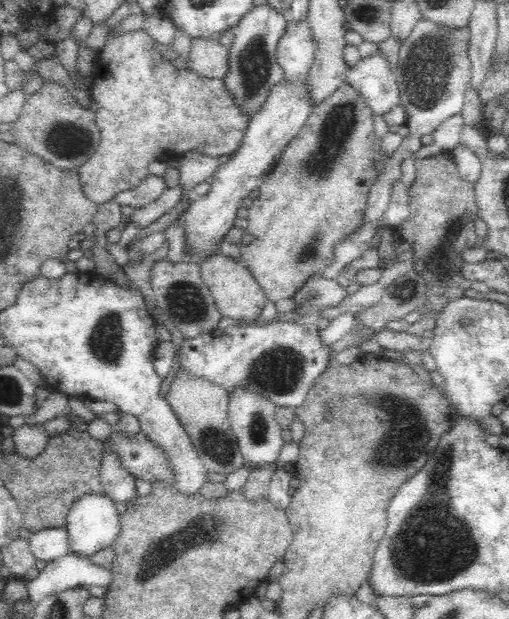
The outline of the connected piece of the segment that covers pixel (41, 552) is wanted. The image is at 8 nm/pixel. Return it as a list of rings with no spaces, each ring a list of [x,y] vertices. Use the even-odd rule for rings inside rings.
[[[45,528],[29,536],[29,551],[36,560],[52,561],[69,553],[65,528]]]

